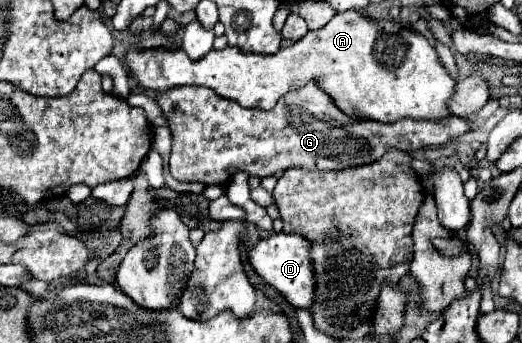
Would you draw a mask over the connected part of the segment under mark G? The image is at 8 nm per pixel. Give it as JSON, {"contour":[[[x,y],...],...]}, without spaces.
{"contour":[[[308,82],[298,90],[288,90],[274,106],[274,110],[248,110],[236,102],[214,94],[210,88],[192,88],[192,86],[174,86],[174,90],[156,92],[154,102],[160,106],[166,116],[168,128],[172,130],[172,156],[170,156],[170,174],[180,182],[198,182],[204,186],[210,184],[228,184],[234,174],[246,172],[248,176],[278,176],[290,168],[300,170],[344,170],[370,164],[382,158],[390,148],[398,150],[418,150],[426,146],[442,146],[450,138],[460,136],[468,130],[462,118],[450,116],[446,122],[426,122],[426,120],[402,120],[394,124],[382,124],[374,120],[352,118],[342,112],[336,102],[318,86],[318,82]]]}

